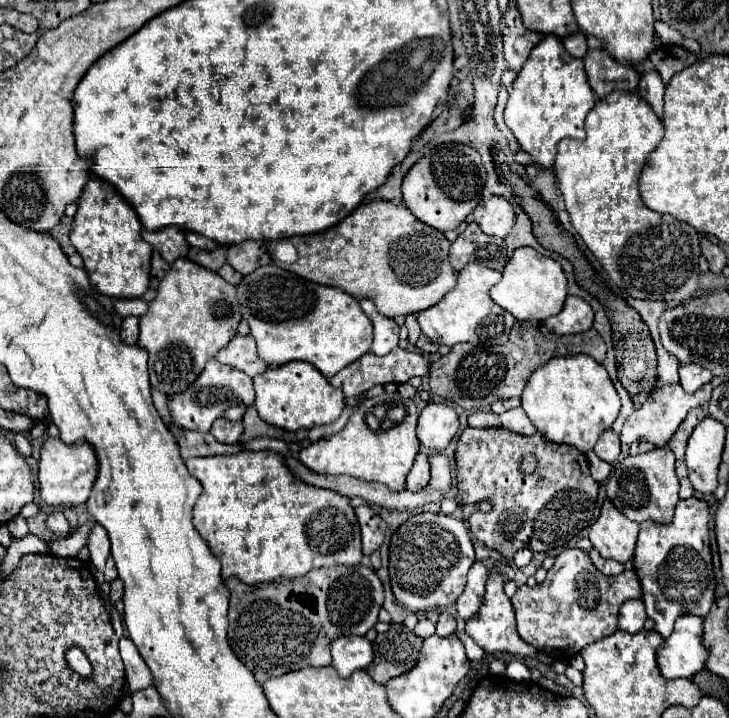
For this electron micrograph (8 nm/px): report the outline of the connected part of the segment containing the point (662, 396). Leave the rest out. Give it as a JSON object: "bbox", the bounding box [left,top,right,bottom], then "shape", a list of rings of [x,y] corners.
{"bbox":[620,384,712,446],"shape":[[[672,384],[668,388],[664,386],[658,392],[652,392],[648,396],[646,404],[640,410],[634,410],[634,414],[624,422],[624,428],[620,432],[622,444],[632,444],[632,442],[646,440],[646,442],[652,442],[656,446],[664,446],[672,438],[672,434],[676,432],[676,428],[680,426],[680,422],[686,418],[686,414],[692,408],[698,408],[704,402],[708,402],[710,394],[712,394],[712,384],[704,384],[700,390],[696,390],[692,394],[684,392],[680,384]]]}

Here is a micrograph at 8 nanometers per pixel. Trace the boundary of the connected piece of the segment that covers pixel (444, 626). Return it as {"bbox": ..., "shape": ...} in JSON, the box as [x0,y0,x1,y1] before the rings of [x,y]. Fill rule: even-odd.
{"bbox":[436,612,456,636],"shape":[[[442,612],[438,618],[438,624],[436,624],[436,634],[438,636],[450,636],[450,634],[454,634],[454,630],[456,630],[454,616],[448,612]]]}

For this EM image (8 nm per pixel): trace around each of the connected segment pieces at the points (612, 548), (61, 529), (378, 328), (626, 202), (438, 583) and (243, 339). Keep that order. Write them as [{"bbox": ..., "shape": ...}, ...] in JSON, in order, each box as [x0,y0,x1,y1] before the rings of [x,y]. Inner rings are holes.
[{"bbox":[590,500,640,564],"shape":[[[604,500],[602,514],[590,528],[590,542],[602,558],[612,558],[624,564],[634,556],[638,528],[640,526],[614,508],[610,500]]]},{"bbox":[46,512,70,536],"shape":[[[62,512],[50,514],[48,520],[46,520],[46,528],[48,528],[52,534],[56,534],[56,536],[66,536],[66,534],[70,534],[70,526],[68,526],[68,522],[66,522],[66,518],[64,518]]]},{"bbox":[358,298,400,356],"shape":[[[360,298],[358,304],[360,304],[360,308],[364,310],[364,314],[366,314],[366,316],[372,320],[372,324],[374,324],[374,344],[372,344],[372,352],[374,352],[376,356],[386,356],[386,354],[392,352],[392,350],[398,346],[398,342],[400,342],[400,338],[398,338],[398,324],[396,324],[392,318],[382,316],[382,314],[376,310],[376,306],[374,306],[372,300]]]},{"bbox":[554,92,698,302],"shape":[[[612,92],[604,100],[598,100],[596,106],[588,112],[584,128],[584,140],[560,140],[554,162],[558,190],[564,198],[574,230],[582,236],[590,252],[600,260],[610,280],[632,298],[678,302],[690,298],[698,284],[698,232],[670,214],[656,214],[654,210],[646,208],[638,188],[640,170],[644,168],[648,154],[654,152],[662,140],[662,122],[646,104],[646,100],[640,98],[640,94]]]},{"bbox":[388,512,474,612],"shape":[[[434,512],[414,514],[392,534],[390,540],[388,572],[394,600],[412,612],[454,604],[464,592],[466,574],[474,560],[470,534],[462,520]]]},{"bbox":[216,334,268,376],"shape":[[[236,334],[216,354],[216,360],[220,360],[222,364],[236,366],[236,368],[244,370],[248,376],[258,376],[268,370],[268,364],[264,364],[264,360],[260,360],[260,356],[256,352],[256,342],[252,340],[252,334],[246,334],[246,336]]]}]

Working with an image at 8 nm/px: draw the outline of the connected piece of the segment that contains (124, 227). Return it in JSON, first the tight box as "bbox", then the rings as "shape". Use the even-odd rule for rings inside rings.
{"bbox":[70,178,152,298],"shape":[[[90,178],[78,202],[70,242],[84,260],[90,284],[110,298],[140,298],[150,284],[152,246],[140,236],[142,224],[132,206],[106,182]]]}

